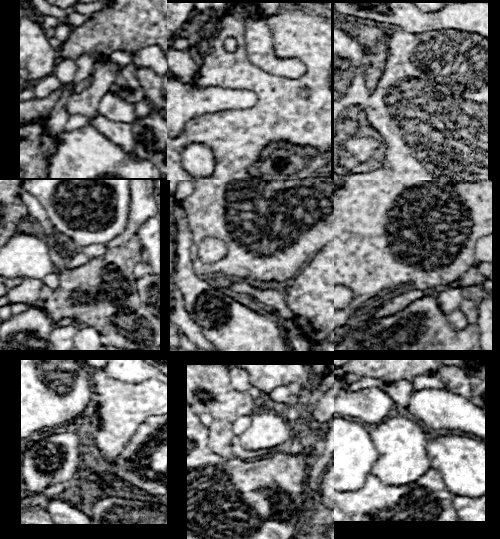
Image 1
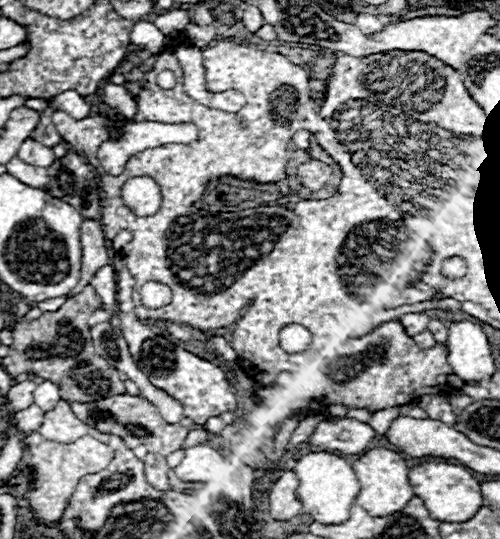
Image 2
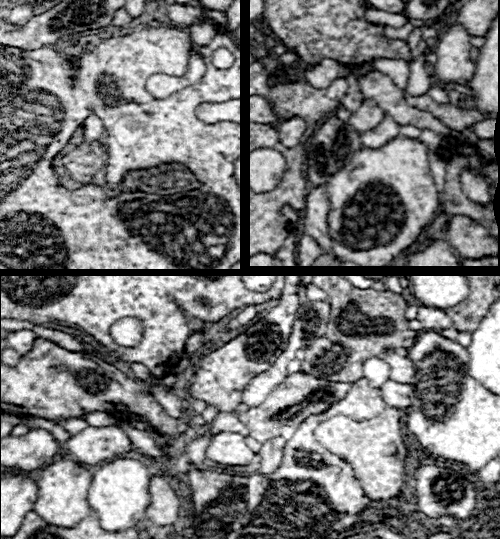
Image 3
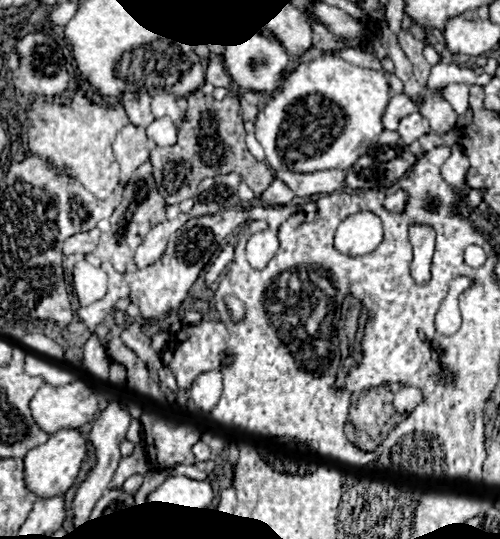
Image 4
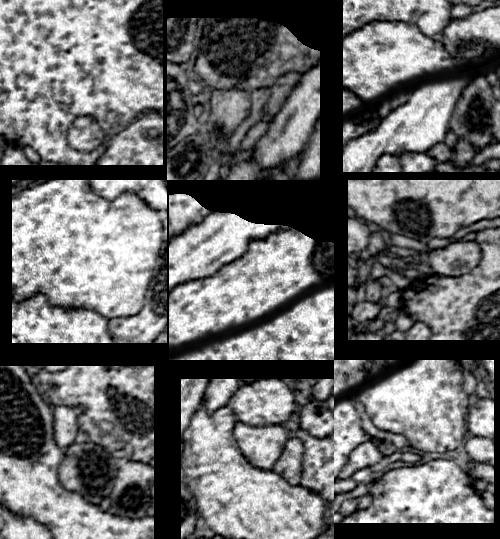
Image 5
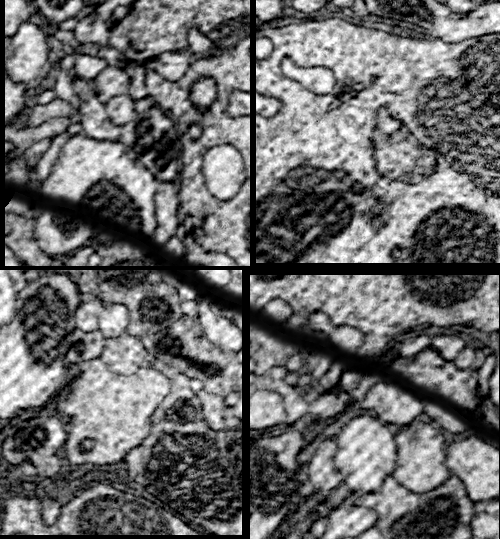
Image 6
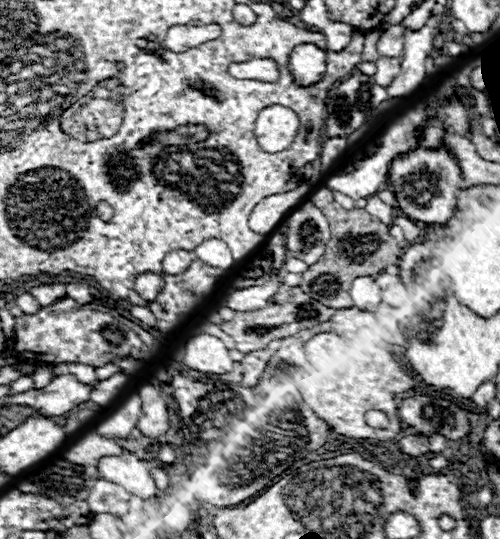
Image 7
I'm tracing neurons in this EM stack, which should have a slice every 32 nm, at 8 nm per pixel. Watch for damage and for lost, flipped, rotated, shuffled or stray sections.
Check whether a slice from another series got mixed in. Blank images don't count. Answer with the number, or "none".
5

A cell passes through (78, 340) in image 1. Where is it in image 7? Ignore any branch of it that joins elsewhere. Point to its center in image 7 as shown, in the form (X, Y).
(364, 292)

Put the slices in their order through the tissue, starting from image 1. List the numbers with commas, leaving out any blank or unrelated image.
1, 2, 3, 4, 6, 7

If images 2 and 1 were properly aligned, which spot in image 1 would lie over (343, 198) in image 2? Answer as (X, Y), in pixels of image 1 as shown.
(390, 173)

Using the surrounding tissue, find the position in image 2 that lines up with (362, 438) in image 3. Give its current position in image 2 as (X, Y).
(66, 461)

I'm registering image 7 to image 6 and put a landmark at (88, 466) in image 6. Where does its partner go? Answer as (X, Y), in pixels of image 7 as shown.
(372, 438)

